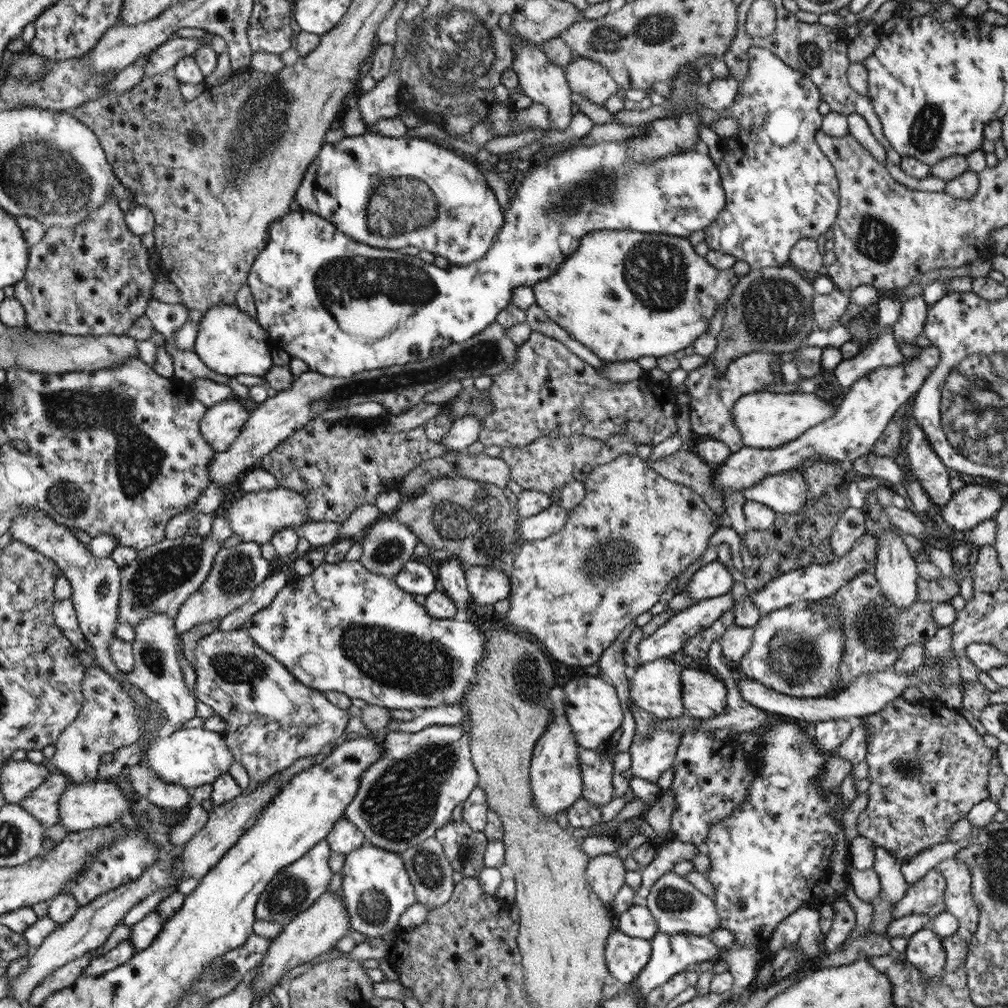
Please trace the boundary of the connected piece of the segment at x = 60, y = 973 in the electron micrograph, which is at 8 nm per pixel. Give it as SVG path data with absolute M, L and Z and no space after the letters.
M97 950L89 951L86 955L80 956L79 959L71 963L64 964L63 967L58 967L51 975L48 975L39 986L32 991L32 996L28 1003L38 1006L40 1003L45 1002L50 995L56 994L62 988L70 986L78 980L79 975L82 974L84 968L96 958Z

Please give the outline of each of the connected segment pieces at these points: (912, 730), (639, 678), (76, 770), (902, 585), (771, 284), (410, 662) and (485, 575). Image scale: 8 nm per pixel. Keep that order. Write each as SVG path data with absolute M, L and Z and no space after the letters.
M902 696L896 697L890 701L884 709L871 715L854 719L857 723L866 723L868 727L868 750L866 750L866 762L868 763L868 778L870 781L870 787L867 790L869 794L868 804L866 808L859 814L857 819L857 829L860 835L870 839L875 845L880 848L886 849L892 856L906 862L907 860L914 858L916 854L932 848L934 844L942 844L942 842L948 842L948 836L950 836L950 830L952 826L960 820L960 818L966 818L971 808L982 802L984 799L988 799L988 776L990 764L992 764L992 757L995 756L995 750L984 744L983 736L978 734L976 729L970 725L968 720L955 709L949 709L938 698L932 698L926 703L915 705L908 702Z
M667 657L639 664L634 671L630 672L632 703L662 720L686 714L686 708L682 704L681 672L683 669L682 665Z
M100 667L87 668L87 679L83 683L84 704L78 718L59 735L52 756L52 764L72 782L79 784L86 780L99 780L100 758L122 746L130 746L142 737L144 723L140 717L140 706L130 696L130 691L120 681Z
M880 532L875 574L884 598L897 610L910 608L918 598L917 562L896 532Z
M791 266L751 268L748 274L740 277L740 280L736 282L725 304L726 316L724 316L722 330L717 338L717 348L712 354L716 374L721 374L730 362L750 352L780 354L803 346L808 334L817 329L814 311L812 311L812 298L815 294L811 281L804 279Z
M344 559L339 563L333 564L324 560L310 574L290 580L276 595L272 604L268 604L266 608L256 612L241 627L244 632L248 632L248 636L252 637L256 644L260 645L260 648L271 653L272 656L276 657L276 660L281 661L304 685L323 693L328 691L340 692L350 699L360 698L360 700L368 702L368 704L384 706L384 708L394 710L421 711L428 707L440 705L464 704L465 694L475 681L476 665L480 663L480 659L484 657L484 651L486 651L486 648L484 648L485 638L474 624L472 617L437 619L430 616L424 605L418 604L414 599L414 595L404 592L393 578L368 571L359 560L347 561Z
M466 564L462 567L466 573L466 582L473 603L486 606L509 598L511 577L504 571Z

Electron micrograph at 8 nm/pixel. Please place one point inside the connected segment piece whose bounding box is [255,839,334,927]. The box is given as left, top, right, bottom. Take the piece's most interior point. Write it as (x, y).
(295, 889)

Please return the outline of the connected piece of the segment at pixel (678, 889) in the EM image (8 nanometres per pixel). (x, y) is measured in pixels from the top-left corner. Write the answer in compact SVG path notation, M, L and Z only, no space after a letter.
M673 871L664 874L652 886L649 896L643 901L651 911L658 931L664 934L696 934L696 936L709 937L719 928L719 917L713 904L706 894L702 894L684 877Z

